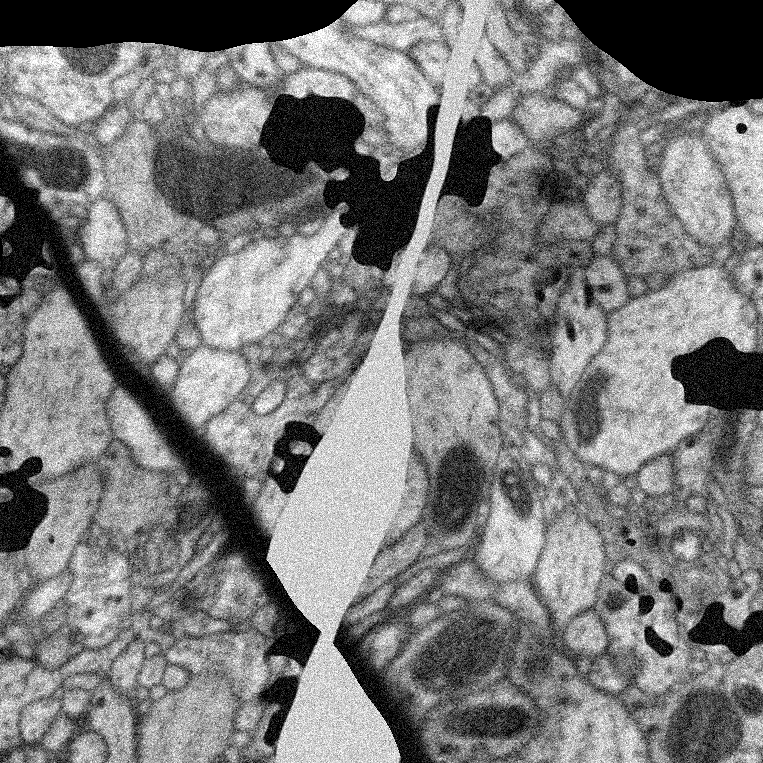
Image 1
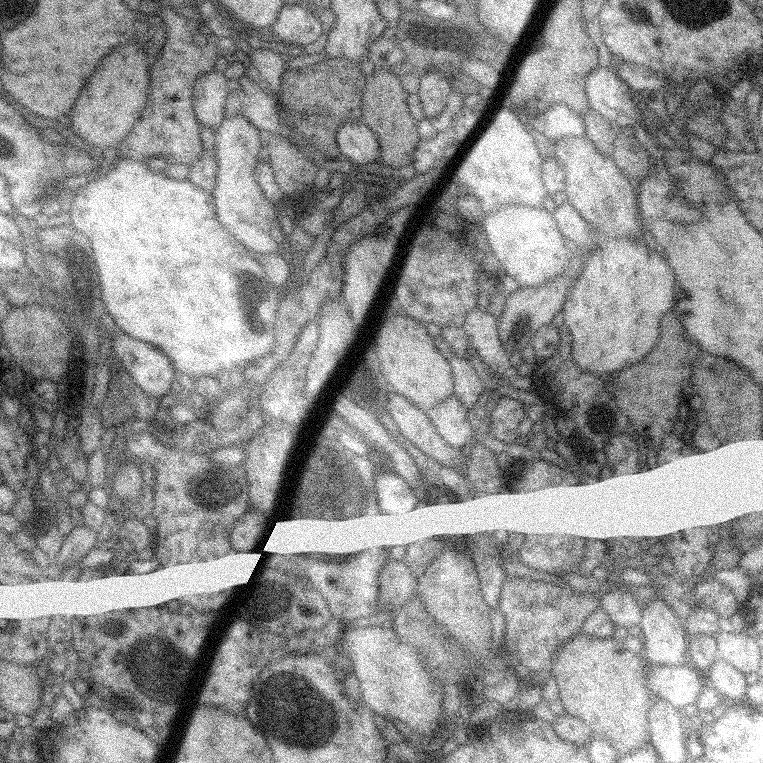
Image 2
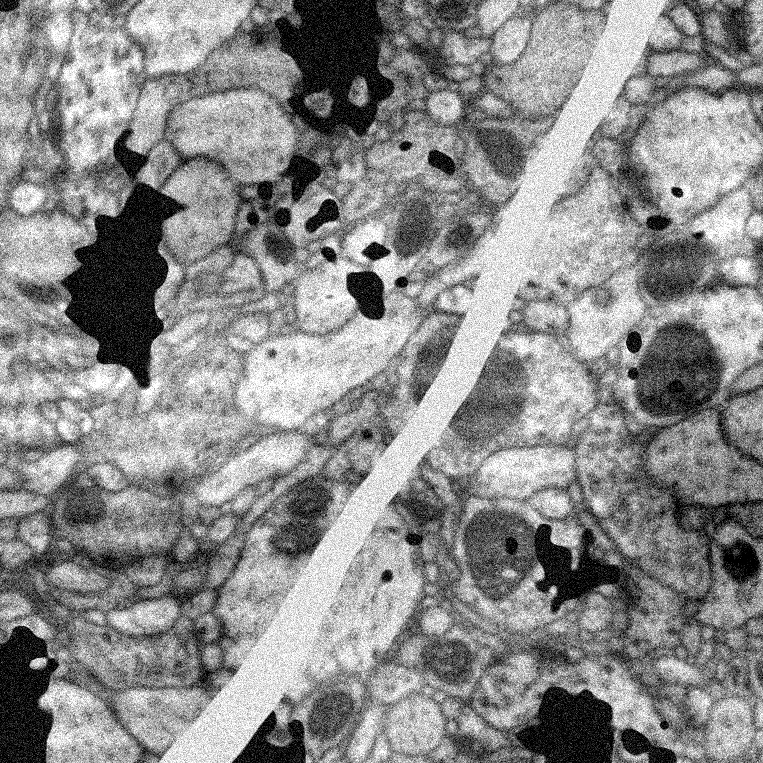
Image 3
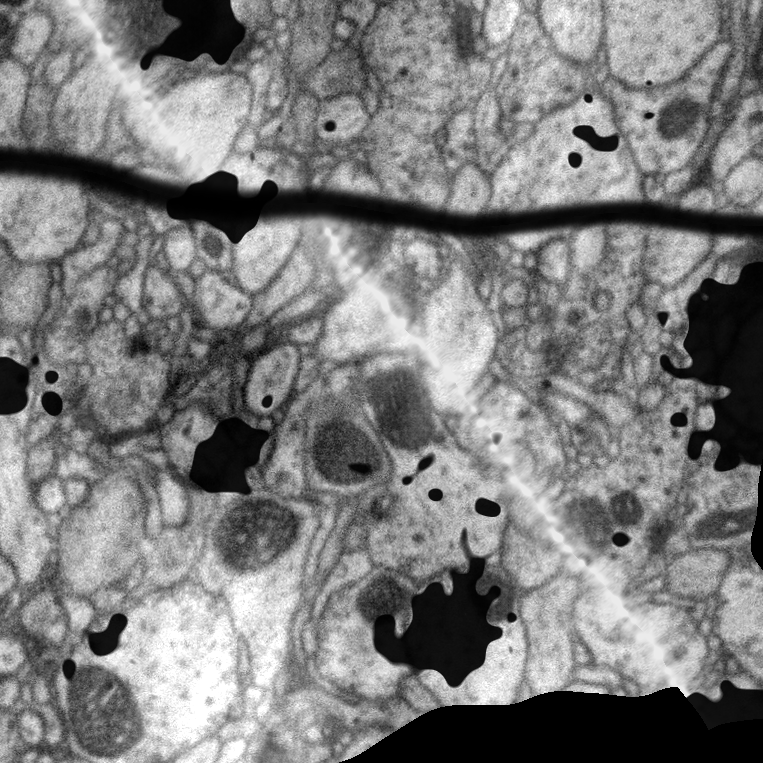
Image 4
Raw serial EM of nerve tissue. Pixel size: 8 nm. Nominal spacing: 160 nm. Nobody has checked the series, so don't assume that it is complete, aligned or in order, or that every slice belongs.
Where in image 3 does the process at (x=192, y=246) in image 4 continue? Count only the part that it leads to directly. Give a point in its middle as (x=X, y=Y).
(x=245, y=274)

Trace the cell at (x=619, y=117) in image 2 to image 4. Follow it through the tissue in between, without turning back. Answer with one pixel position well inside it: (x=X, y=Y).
(x=33, y=32)

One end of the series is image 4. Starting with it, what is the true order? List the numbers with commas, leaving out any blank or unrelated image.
4, 1, 2, 3

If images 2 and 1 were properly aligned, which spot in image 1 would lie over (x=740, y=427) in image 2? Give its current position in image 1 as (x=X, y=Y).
(x=43, y=561)

